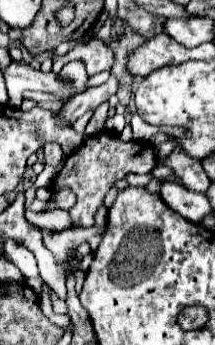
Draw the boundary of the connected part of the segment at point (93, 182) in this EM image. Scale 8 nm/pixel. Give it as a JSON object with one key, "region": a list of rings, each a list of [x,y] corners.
{"region":[[[101,131],[101,133],[93,135],[89,141],[85,141],[73,155],[69,155],[65,159],[61,173],[53,181],[53,187],[51,187],[53,197],[47,203],[45,211],[57,209],[55,205],[51,205],[57,189],[63,189],[63,187],[71,189],[77,197],[75,205],[69,209],[73,227],[91,227],[93,215],[99,209],[99,205],[103,203],[103,197],[107,195],[107,191],[115,179],[123,179],[127,173],[151,173],[155,165],[157,165],[157,157],[155,157],[155,149],[151,143],[135,143],[135,141],[125,143],[113,131]]]}

